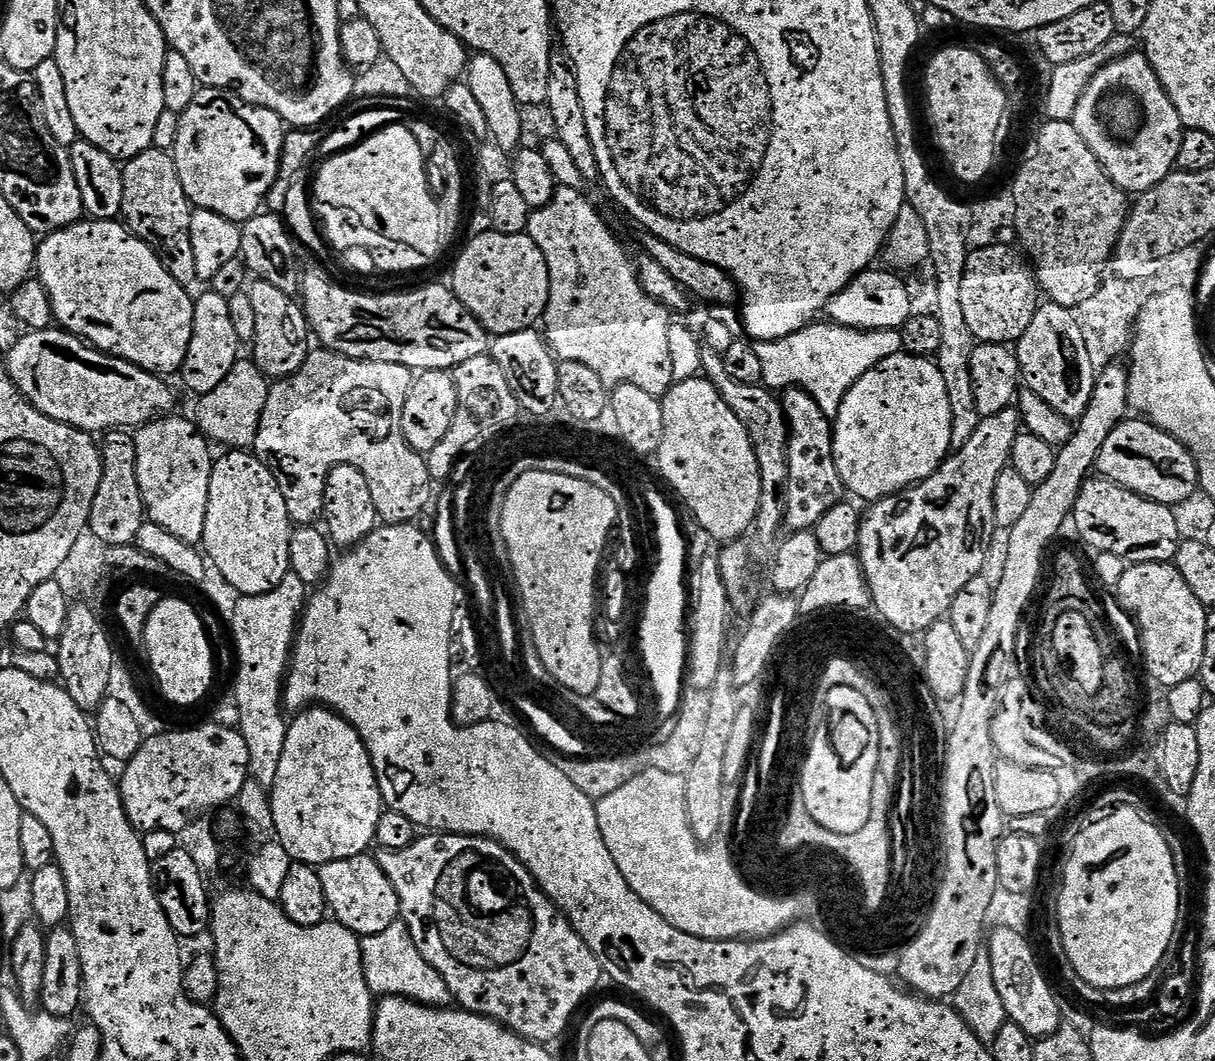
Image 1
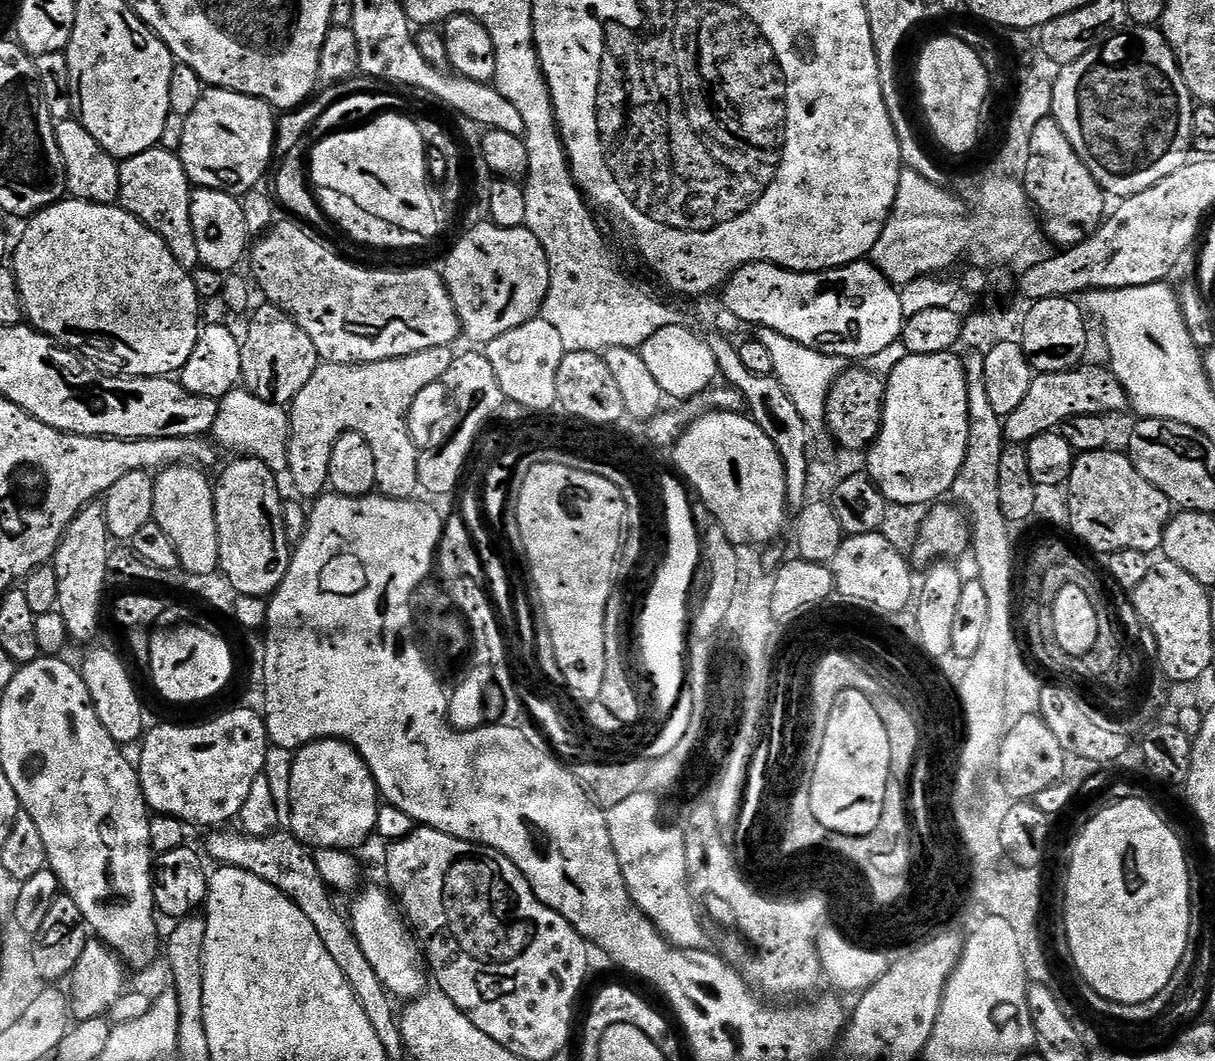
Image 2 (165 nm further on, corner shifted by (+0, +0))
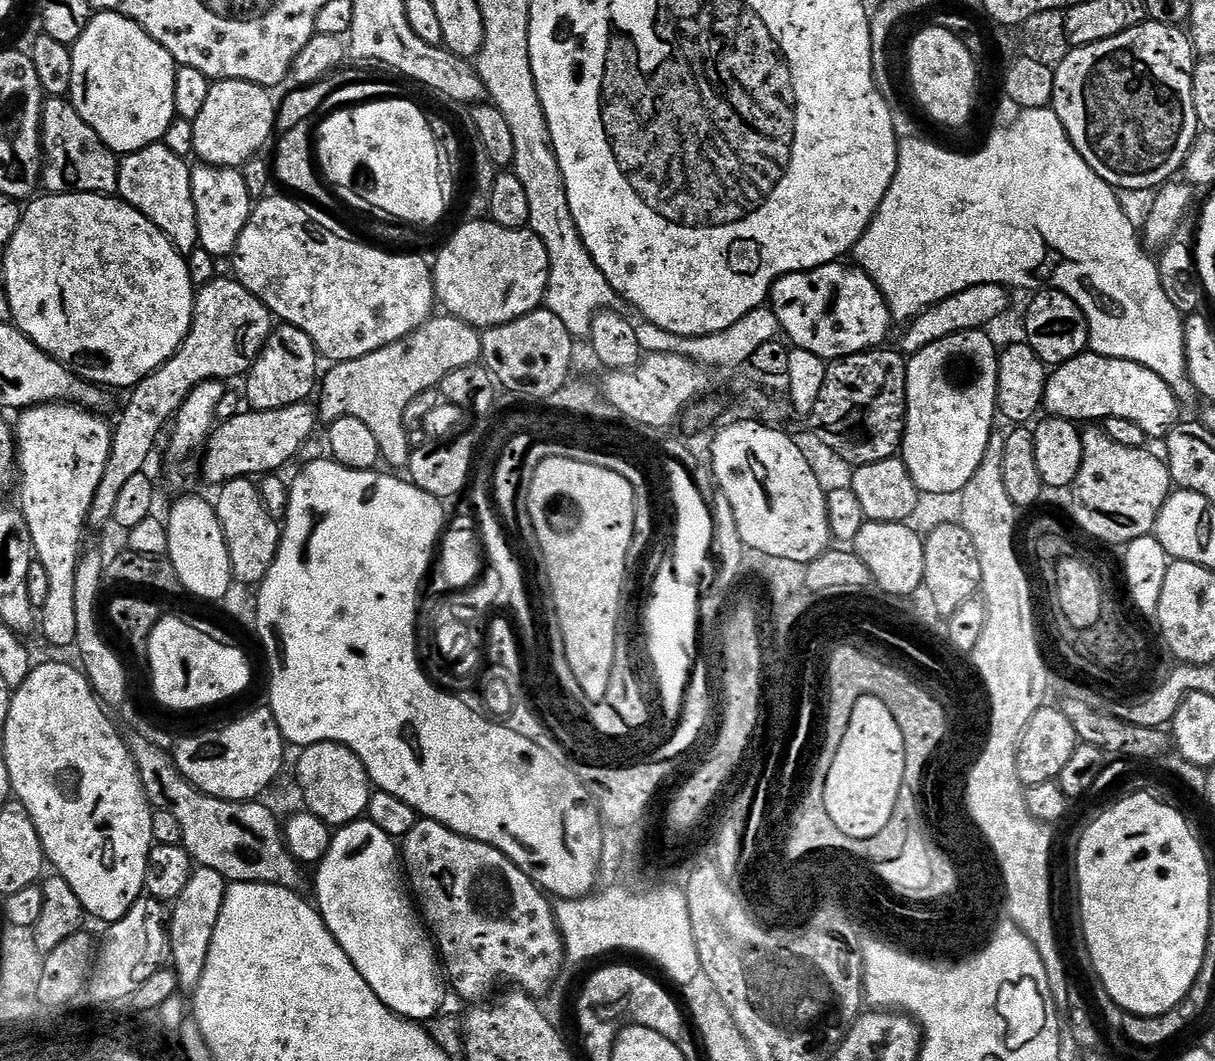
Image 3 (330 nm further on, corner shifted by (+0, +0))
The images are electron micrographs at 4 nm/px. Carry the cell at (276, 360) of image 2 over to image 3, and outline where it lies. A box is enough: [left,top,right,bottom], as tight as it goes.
[246,323,318,412]

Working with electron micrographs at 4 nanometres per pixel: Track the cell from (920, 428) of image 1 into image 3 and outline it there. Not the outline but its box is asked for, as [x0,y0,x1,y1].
[898,328,1000,496]

